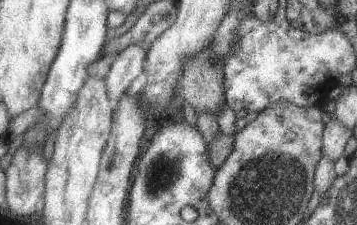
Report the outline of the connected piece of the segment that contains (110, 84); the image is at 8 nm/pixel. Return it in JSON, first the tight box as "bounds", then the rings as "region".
{"bounds":[104,44,146,101],"region":[[[139,44],[130,45],[114,56],[109,73],[104,79],[109,100],[117,101],[142,72],[146,50]]]}

